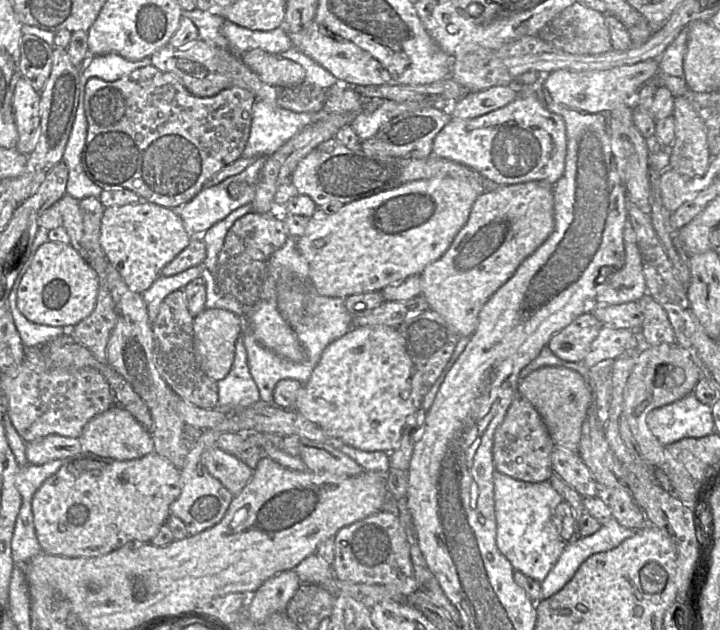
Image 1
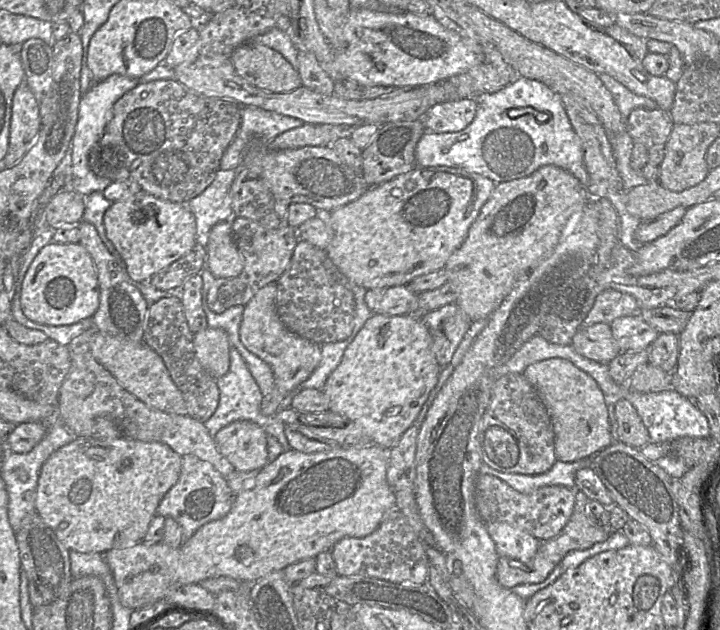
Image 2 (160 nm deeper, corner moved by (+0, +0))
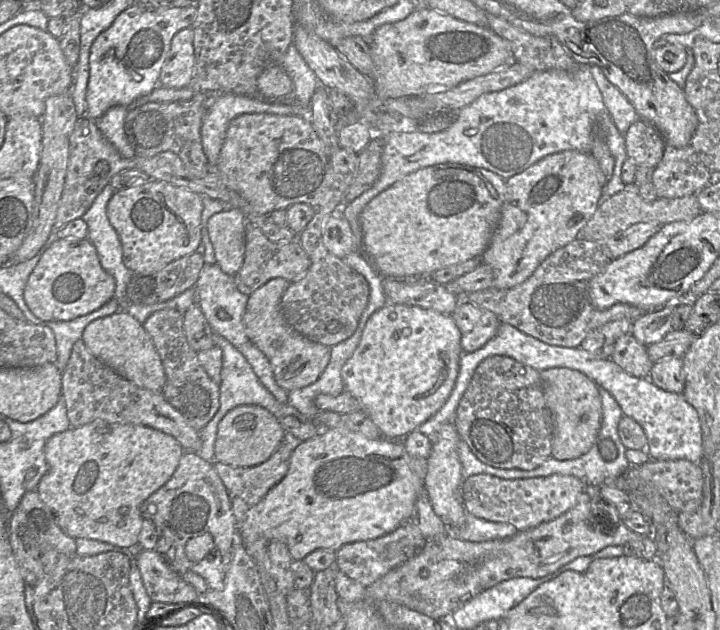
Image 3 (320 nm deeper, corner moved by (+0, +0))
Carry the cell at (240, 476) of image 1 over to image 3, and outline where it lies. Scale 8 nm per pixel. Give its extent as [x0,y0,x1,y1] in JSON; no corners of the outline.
[61,339,201,452]

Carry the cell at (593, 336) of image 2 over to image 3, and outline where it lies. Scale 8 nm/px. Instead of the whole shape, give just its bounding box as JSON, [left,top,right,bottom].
[610,334,654,378]

